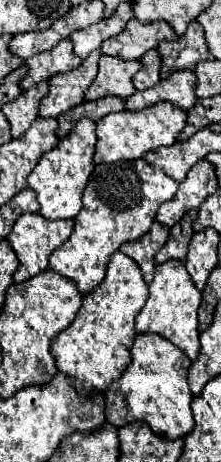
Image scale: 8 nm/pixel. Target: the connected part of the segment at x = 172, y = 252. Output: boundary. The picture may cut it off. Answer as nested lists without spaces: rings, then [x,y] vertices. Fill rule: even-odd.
[[[185,219],[179,221],[175,227],[171,227],[167,243],[165,243],[163,249],[155,255],[155,263],[161,265],[161,263],[167,261],[167,259],[179,259],[179,261],[183,261],[191,237],[193,237],[191,223],[187,223]]]

